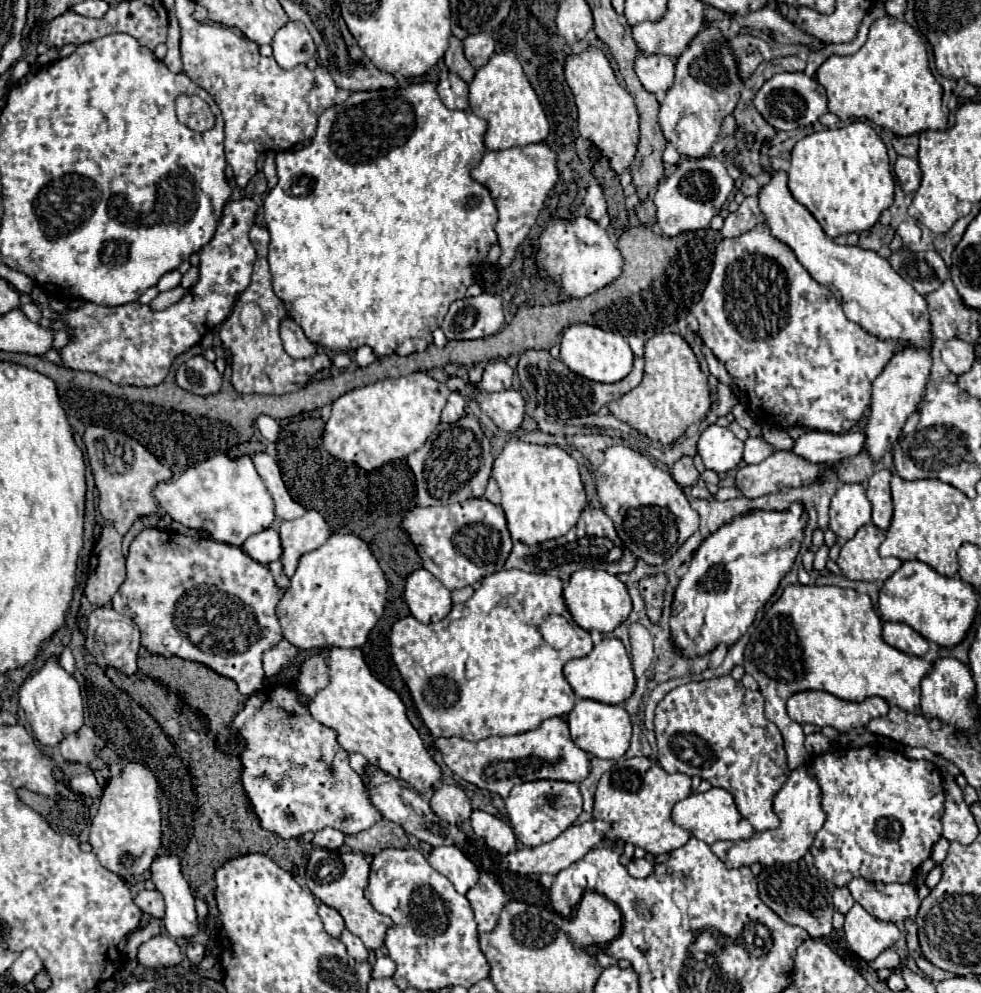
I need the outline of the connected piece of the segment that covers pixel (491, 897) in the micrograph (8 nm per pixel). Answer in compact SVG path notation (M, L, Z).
M481 874L477 886L467 892L467 900L471 902L475 920L479 924L479 932L489 932L497 924L497 914L501 912L501 906L507 902L507 896L503 894L503 888L497 884L495 876Z

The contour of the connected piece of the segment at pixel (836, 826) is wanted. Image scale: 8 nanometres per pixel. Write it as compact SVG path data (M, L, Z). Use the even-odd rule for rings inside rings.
M879 744L875 746L865 746L865 748L851 748L847 752L827 752L827 754L821 754L817 758L813 758L809 762L809 768L813 770L819 786L821 786L821 792L823 792L823 810L827 814L827 820L823 824L823 828L817 832L815 836L815 842L813 842L813 856L815 856L815 868L819 870L819 876L825 878L827 882L835 884L835 886L845 886L849 884L853 878L861 876L861 878L869 878L871 882L899 882L899 884L907 884L911 882L915 870L921 866L923 860L927 860L931 856L931 848L933 844L941 838L941 816L943 816L943 804L945 804L945 792L943 792L943 786L941 786L941 772L939 768L929 762L929 760L909 760L905 758L901 752L897 750L887 750Z

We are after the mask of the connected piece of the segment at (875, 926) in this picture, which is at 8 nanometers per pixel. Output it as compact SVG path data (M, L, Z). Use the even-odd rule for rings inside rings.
M855 904L845 916L845 940L857 956L869 962L899 940L899 930L893 922L881 922Z

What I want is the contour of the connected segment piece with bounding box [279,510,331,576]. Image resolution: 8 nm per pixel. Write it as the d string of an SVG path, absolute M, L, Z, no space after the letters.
M309 510L301 518L283 522L279 536L283 544L283 570L287 576L293 576L299 558L305 552L313 552L317 546L321 546L331 536L331 528L317 510Z

